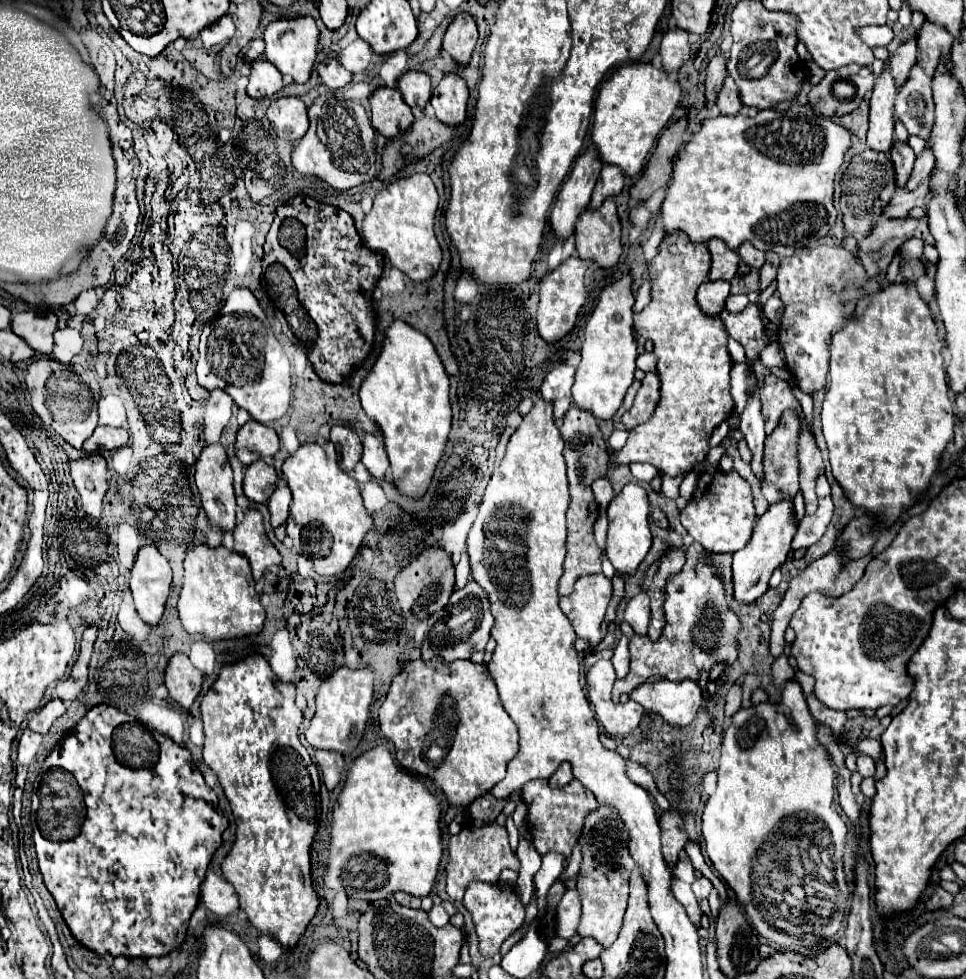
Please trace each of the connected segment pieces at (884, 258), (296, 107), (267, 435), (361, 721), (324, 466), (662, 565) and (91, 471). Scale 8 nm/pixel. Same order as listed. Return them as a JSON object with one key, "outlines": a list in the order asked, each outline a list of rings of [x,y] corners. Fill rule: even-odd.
{"outlines":[[[[927,216],[923,218],[879,218],[875,230],[859,242],[857,258],[865,266],[870,278],[877,278],[883,288],[883,280],[895,250],[909,238],[923,238],[927,244],[935,244],[927,230]]],[[[277,98],[267,110],[267,118],[279,138],[297,142],[309,130],[307,106],[299,98]]],[[[249,420],[245,426],[239,428],[235,442],[235,456],[239,462],[243,462],[243,466],[275,456],[277,450],[279,450],[279,436],[271,426]]],[[[341,666],[319,686],[317,712],[305,732],[305,740],[317,750],[315,756],[323,772],[323,782],[329,790],[335,790],[341,782],[341,774],[345,770],[345,760],[341,754],[353,752],[363,738],[371,702],[373,702],[373,670],[369,668],[349,670],[347,666]]],[[[315,442],[299,446],[299,450],[283,462],[283,474],[285,474],[291,494],[293,494],[291,512],[287,518],[287,534],[293,540],[293,548],[297,550],[297,554],[307,556],[315,564],[315,572],[319,576],[335,576],[335,574],[343,572],[355,558],[367,530],[373,526],[373,518],[369,516],[369,512],[363,506],[355,478],[351,478],[347,472],[343,472],[339,468],[337,450],[331,442],[325,442],[323,446],[319,446]]],[[[673,550],[665,556],[661,556],[649,570],[647,570],[647,578],[643,584],[643,592],[649,594],[651,598],[651,622],[649,622],[649,632],[647,636],[651,640],[659,638],[663,626],[665,626],[665,614],[663,614],[663,590],[667,584],[667,578],[671,578],[671,574],[679,574],[681,570],[681,552]]],[[[89,454],[85,458],[79,458],[79,460],[73,460],[71,462],[71,478],[73,478],[73,484],[81,496],[81,502],[83,502],[83,510],[87,512],[87,516],[91,518],[101,518],[101,504],[103,504],[103,498],[109,490],[109,484],[107,484],[107,464],[105,464],[105,458],[101,454]]]]}

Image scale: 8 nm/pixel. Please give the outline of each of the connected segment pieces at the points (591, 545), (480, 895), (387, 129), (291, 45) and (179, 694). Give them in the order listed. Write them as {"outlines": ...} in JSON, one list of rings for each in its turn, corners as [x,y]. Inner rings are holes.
{"outlines":[[[[573,406],[563,422],[561,422],[561,438],[565,442],[563,448],[563,456],[565,456],[565,464],[567,464],[567,478],[569,478],[569,494],[571,494],[571,504],[567,510],[567,556],[565,556],[565,572],[559,580],[559,594],[567,596],[571,594],[575,582],[581,576],[587,574],[597,574],[601,572],[601,548],[595,542],[593,536],[593,524],[599,518],[599,506],[595,502],[591,484],[593,480],[601,478],[607,474],[607,462],[609,462],[609,452],[607,452],[607,444],[601,436],[601,430],[597,426],[597,420],[587,414],[587,410],[579,410],[577,406]]],[[[473,882],[463,898],[463,906],[469,910],[473,922],[475,922],[475,930],[479,936],[479,948],[485,956],[493,956],[499,952],[501,944],[517,930],[523,926],[525,922],[525,908],[517,898],[515,886],[511,884],[495,884],[489,886],[485,882]]],[[[387,86],[375,90],[371,96],[371,110],[371,124],[385,138],[397,138],[403,134],[403,130],[409,130],[411,122],[415,120],[399,90]]],[[[305,16],[305,18],[295,18],[295,20],[277,20],[271,22],[265,28],[265,58],[281,72],[293,78],[297,84],[305,84],[311,76],[315,58],[317,58],[317,42],[319,42],[319,30],[315,26],[315,20]]],[[[175,654],[165,670],[165,686],[169,696],[183,708],[191,708],[203,684],[203,674],[191,664],[185,654]]]]}

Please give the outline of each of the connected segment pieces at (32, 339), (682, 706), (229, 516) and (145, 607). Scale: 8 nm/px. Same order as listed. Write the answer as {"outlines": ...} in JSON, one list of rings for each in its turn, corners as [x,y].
{"outlines":[[[[31,310],[19,312],[13,316],[11,330],[39,354],[51,354],[53,332],[57,330],[57,316],[53,312],[47,312],[47,316]]],[[[661,680],[637,686],[629,698],[639,702],[651,714],[659,714],[671,726],[687,726],[693,722],[699,706],[703,704],[703,690],[691,680]]],[[[221,444],[207,446],[195,464],[195,484],[199,488],[201,506],[207,514],[207,520],[211,526],[219,526],[221,530],[231,532],[235,528],[235,494],[233,494],[233,472],[225,454],[225,448]]],[[[143,546],[131,570],[131,592],[141,620],[159,626],[171,588],[171,566],[155,546]]]]}

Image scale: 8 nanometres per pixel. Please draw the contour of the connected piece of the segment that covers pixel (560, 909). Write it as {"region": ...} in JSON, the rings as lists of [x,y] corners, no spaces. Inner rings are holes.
{"region":[[[567,890],[557,906],[557,936],[569,940],[577,932],[581,902],[577,890]]]}

